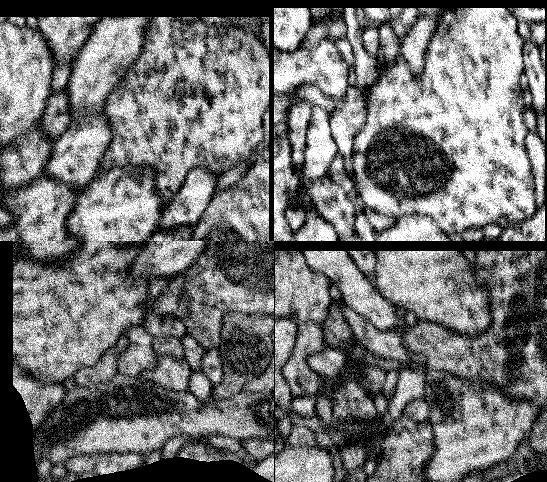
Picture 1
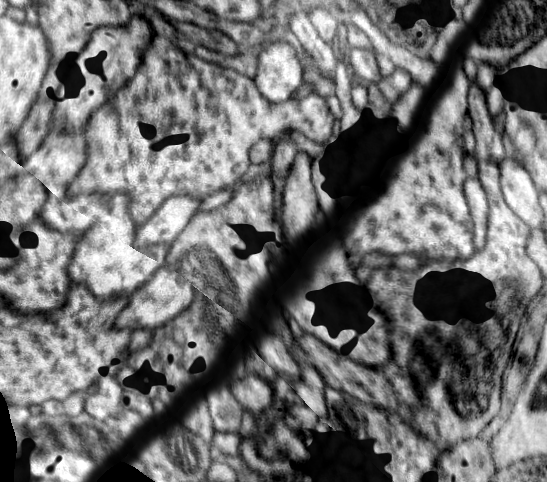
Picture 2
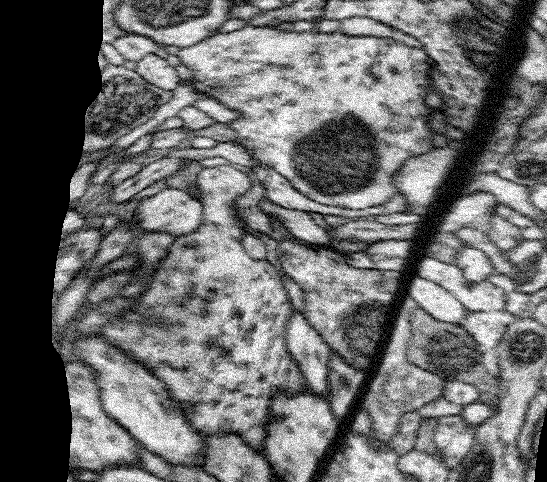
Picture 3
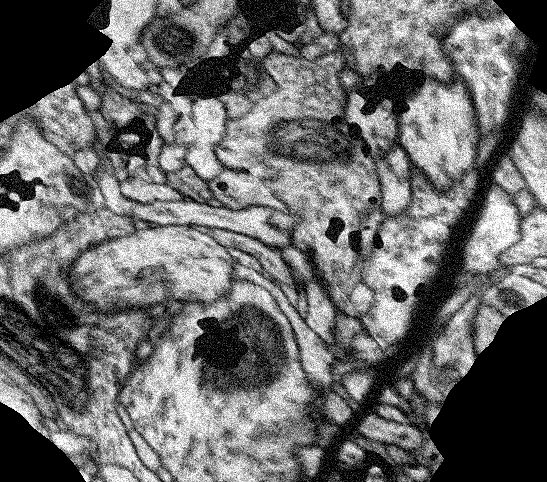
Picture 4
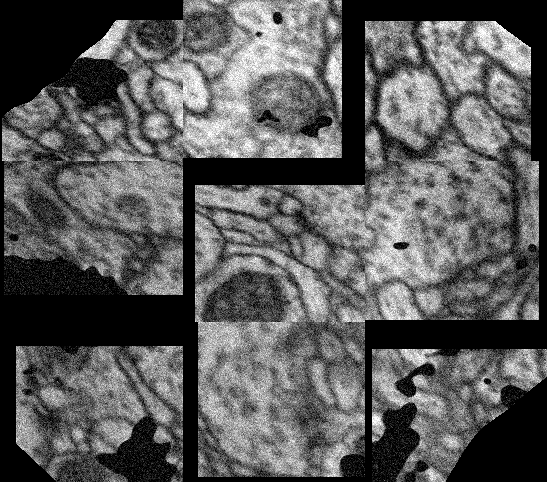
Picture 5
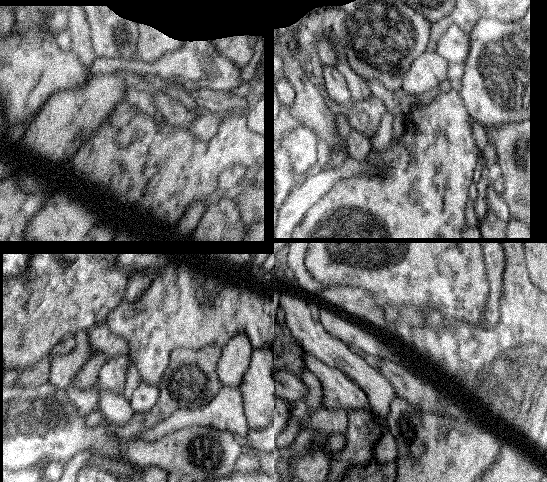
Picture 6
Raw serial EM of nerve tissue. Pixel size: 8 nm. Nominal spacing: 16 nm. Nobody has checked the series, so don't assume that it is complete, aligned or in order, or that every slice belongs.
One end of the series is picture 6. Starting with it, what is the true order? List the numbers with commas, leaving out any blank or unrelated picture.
6, 5, 4, 3, 2, 1

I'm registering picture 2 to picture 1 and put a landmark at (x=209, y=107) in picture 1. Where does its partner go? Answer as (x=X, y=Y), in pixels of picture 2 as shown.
(x=197, y=141)

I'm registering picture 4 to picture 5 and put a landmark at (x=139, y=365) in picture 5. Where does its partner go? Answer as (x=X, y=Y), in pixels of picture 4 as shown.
(x=131, y=412)

